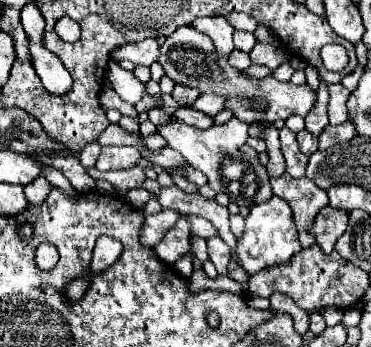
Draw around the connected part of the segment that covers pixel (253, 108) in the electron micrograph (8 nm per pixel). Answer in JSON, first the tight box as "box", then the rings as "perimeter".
{"box":[160,26,316,124],"perimeter":[[[182,26],[172,36],[164,38],[160,46],[160,64],[166,76],[170,76],[176,84],[198,88],[200,92],[216,92],[228,96],[226,108],[232,110],[236,118],[248,124],[252,124],[254,120],[266,120],[268,124],[272,124],[274,120],[286,120],[292,114],[306,116],[316,104],[316,92],[308,84],[296,86],[292,82],[278,82],[272,76],[264,80],[244,78],[236,68],[228,64],[228,60],[220,60],[214,52],[212,40],[192,26]]]}

